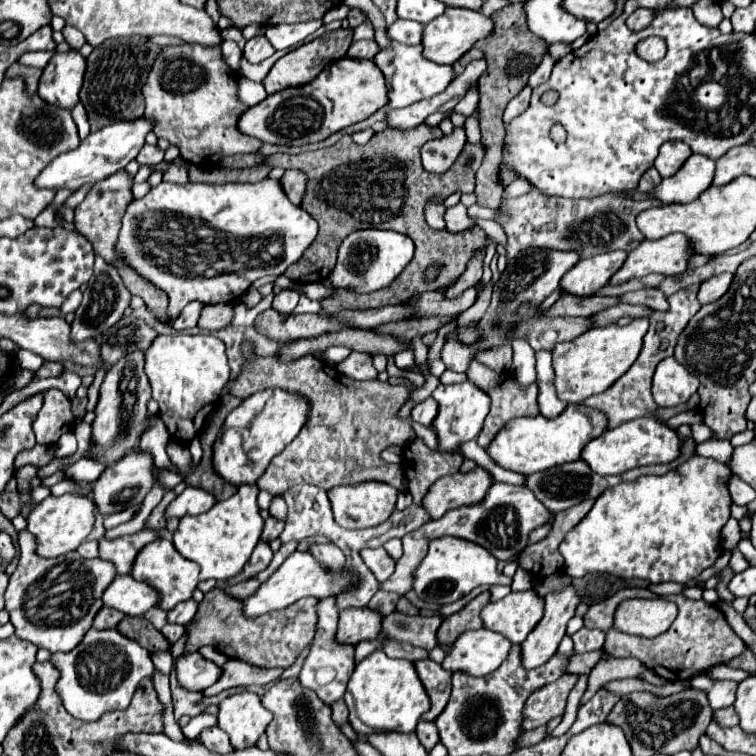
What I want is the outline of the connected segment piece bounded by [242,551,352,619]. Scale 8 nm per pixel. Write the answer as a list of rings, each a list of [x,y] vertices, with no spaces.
[[[294,551],[264,583],[260,583],[260,587],[252,595],[242,599],[242,605],[244,605],[242,611],[244,611],[246,617],[254,619],[254,617],[266,615],[270,611],[290,607],[292,603],[296,603],[302,597],[320,599],[320,597],[328,597],[328,595],[338,595],[338,593],[342,593],[348,587],[350,581],[352,581],[352,577],[348,577],[346,571],[342,571],[338,575],[332,575],[324,567],[320,567],[320,563],[316,563],[312,553]]]

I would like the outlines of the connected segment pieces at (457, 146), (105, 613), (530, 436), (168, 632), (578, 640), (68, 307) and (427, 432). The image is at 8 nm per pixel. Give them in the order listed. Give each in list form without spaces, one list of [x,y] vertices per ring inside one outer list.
[[[456,127],[450,135],[444,135],[440,139],[432,139],[422,147],[422,165],[426,171],[432,173],[444,173],[452,167],[458,153],[462,151],[466,143],[466,129]]]
[[[102,607],[94,619],[94,625],[96,629],[114,629],[120,621],[124,619],[124,613],[112,609],[112,607]]]
[[[568,405],[558,417],[546,419],[542,415],[532,419],[512,419],[504,429],[492,439],[486,447],[486,453],[494,459],[496,465],[516,471],[522,475],[532,475],[544,471],[548,467],[556,467],[560,463],[580,459],[580,451],[600,433],[606,431],[606,419],[598,411],[580,405]]]
[[[168,623],[168,625],[162,627],[162,633],[164,633],[164,637],[166,637],[170,643],[176,643],[184,631],[186,631],[184,625],[170,625],[170,623]]]
[[[582,627],[578,633],[572,635],[572,641],[574,641],[574,649],[578,653],[586,653],[586,651],[602,649],[604,647],[604,641],[606,641],[606,635],[600,629]]]
[[[74,291],[74,293],[68,297],[68,301],[64,301],[64,305],[60,307],[62,315],[74,313],[74,311],[80,307],[80,301],[82,301],[82,293],[80,293],[80,291]]]
[[[412,423],[412,429],[414,429],[416,435],[418,435],[420,439],[424,439],[432,449],[438,447],[438,439],[436,439],[436,435],[434,435],[434,431],[432,431],[430,427],[424,427],[424,425],[418,425],[418,423]]]

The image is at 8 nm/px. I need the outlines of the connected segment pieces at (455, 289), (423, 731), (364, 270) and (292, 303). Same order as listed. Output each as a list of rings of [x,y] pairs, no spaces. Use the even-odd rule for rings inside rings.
[[[480,249],[480,251],[468,261],[466,271],[458,277],[456,285],[452,285],[452,287],[446,291],[446,297],[450,297],[450,299],[458,299],[466,289],[476,287],[476,283],[478,283],[480,277],[482,277],[482,267],[484,267],[484,251]]]
[[[420,721],[418,727],[416,727],[416,735],[420,739],[420,743],[430,751],[440,739],[438,739],[438,729],[434,723],[428,723],[428,721]]]
[[[382,229],[352,231],[338,247],[338,261],[328,275],[334,289],[346,289],[356,293],[372,293],[388,287],[412,261],[414,243],[408,235]]]
[[[284,289],[284,291],[280,291],[278,295],[274,295],[272,307],[274,307],[276,311],[280,311],[282,315],[288,315],[288,313],[294,311],[294,307],[296,307],[296,303],[298,303],[298,297],[300,297],[300,295],[298,295],[296,291]]]

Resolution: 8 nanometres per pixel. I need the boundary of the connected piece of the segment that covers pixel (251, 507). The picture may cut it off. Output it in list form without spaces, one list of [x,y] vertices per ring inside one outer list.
[[[240,485],[232,497],[224,499],[222,503],[216,503],[210,511],[200,513],[196,517],[180,519],[180,525],[172,541],[182,557],[200,565],[200,579],[212,577],[222,581],[238,575],[244,569],[246,561],[252,555],[252,549],[256,547],[262,535],[264,519],[258,513],[260,509],[256,497],[258,497],[256,485]]]

